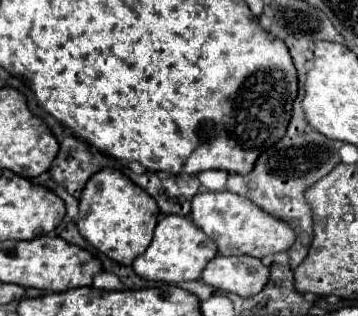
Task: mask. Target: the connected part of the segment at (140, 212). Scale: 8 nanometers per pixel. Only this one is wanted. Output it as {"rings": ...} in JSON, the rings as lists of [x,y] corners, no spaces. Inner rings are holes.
{"rings":[[[101,169],[87,181],[79,201],[77,227],[93,247],[101,249],[101,253],[123,265],[131,265],[135,257],[145,253],[153,239],[159,207],[155,199],[129,177],[117,169]]]}

